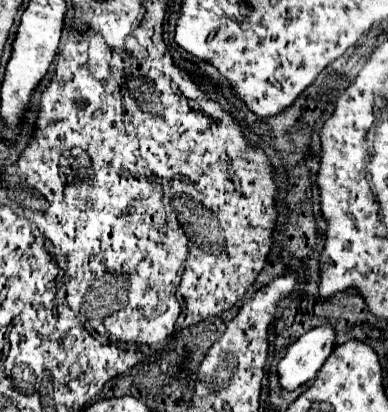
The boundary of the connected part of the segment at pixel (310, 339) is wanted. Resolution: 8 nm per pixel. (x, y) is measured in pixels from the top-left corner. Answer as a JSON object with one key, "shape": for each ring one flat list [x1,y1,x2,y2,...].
{"shape":[[322,324,300,336,278,364,280,384,284,390,296,390,312,380,324,366,336,346,334,324]]}

